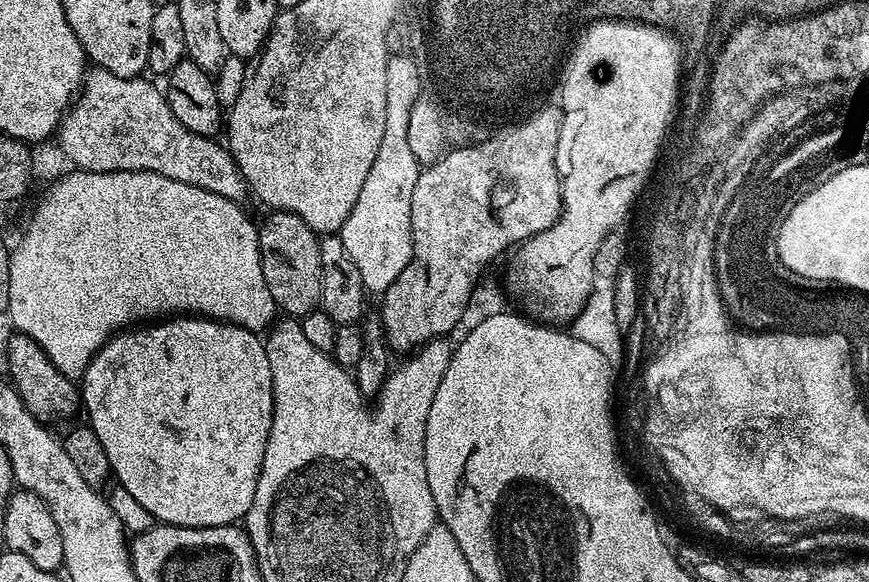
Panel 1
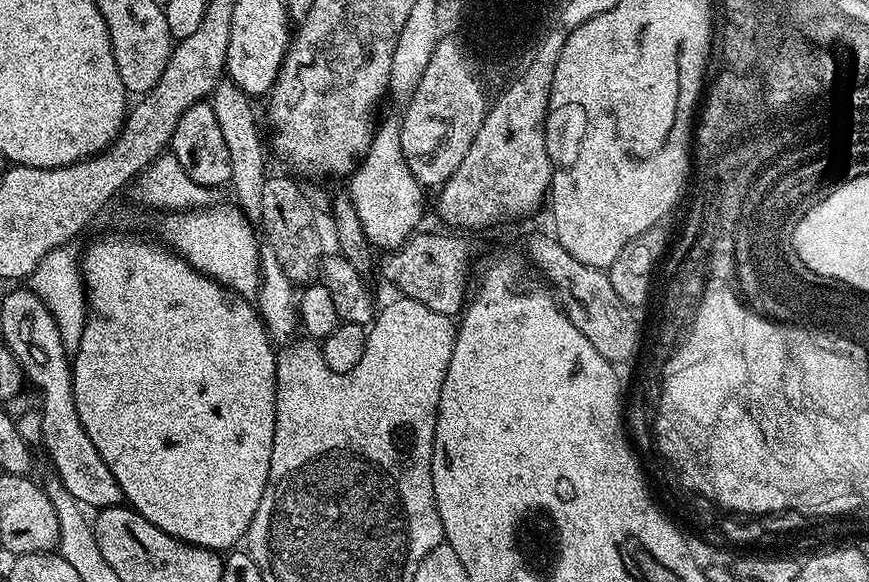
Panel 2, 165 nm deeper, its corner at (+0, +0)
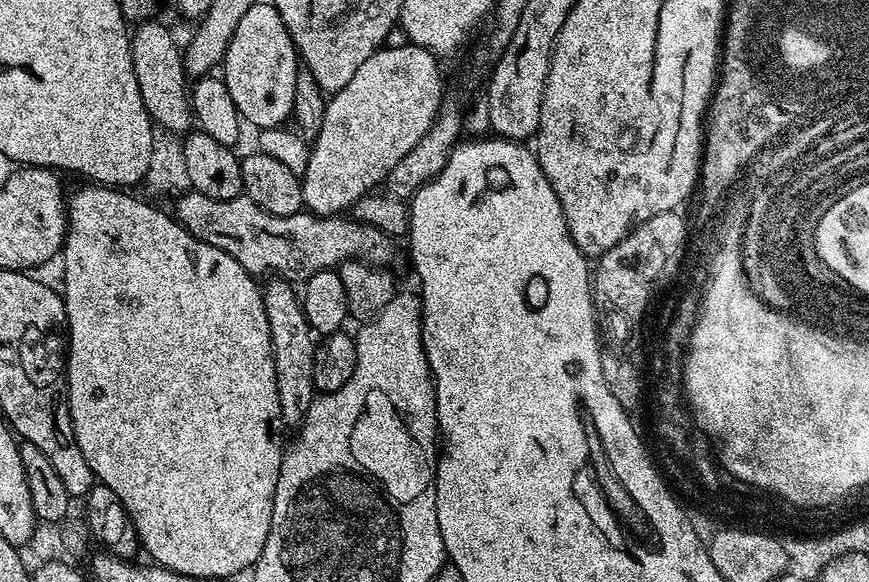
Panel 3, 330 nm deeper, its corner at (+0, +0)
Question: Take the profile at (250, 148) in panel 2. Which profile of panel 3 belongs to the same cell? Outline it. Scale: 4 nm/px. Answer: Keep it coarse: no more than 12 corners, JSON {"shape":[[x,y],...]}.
{"shape":[[291,283],[263,285],[289,429],[317,398],[317,337]]}

